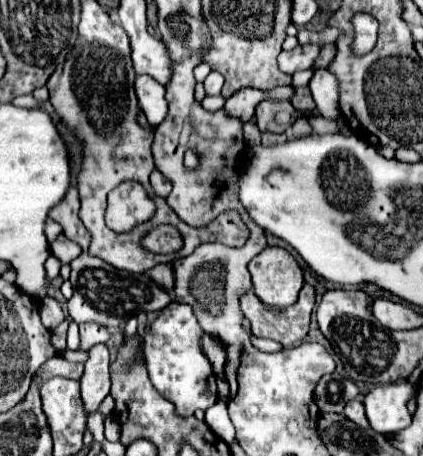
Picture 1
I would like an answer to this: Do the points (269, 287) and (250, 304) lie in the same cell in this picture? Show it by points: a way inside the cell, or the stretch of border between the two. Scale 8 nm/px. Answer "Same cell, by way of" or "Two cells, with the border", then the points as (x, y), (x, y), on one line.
Two cells, with the border (251, 289), (265, 306), (284, 310), (297, 302), (299, 292), (305, 283)

